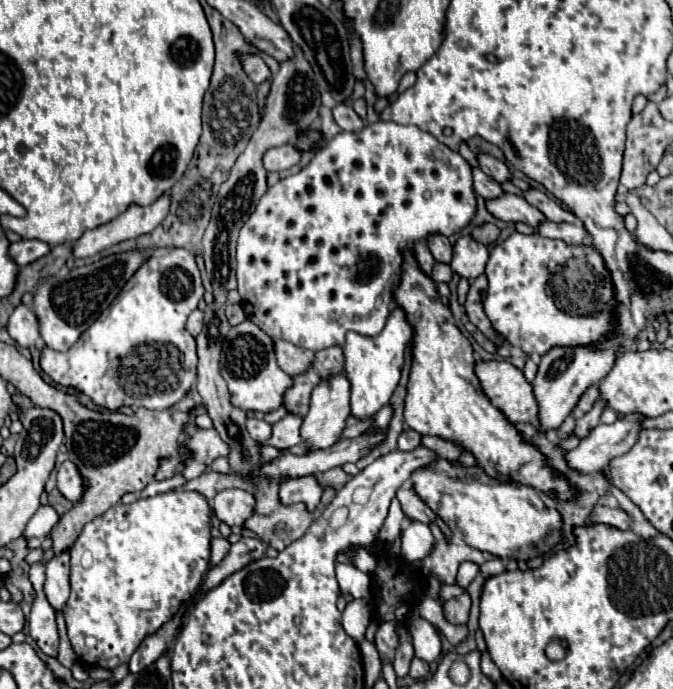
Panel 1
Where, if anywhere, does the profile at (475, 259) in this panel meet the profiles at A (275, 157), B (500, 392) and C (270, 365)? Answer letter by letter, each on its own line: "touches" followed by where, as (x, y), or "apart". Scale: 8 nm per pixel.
A: apart
B: apart
C: apart

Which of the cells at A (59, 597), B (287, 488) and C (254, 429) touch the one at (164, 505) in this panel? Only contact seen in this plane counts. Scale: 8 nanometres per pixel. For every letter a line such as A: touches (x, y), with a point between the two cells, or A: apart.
A: touches (69, 580)
B: apart
C: apart

